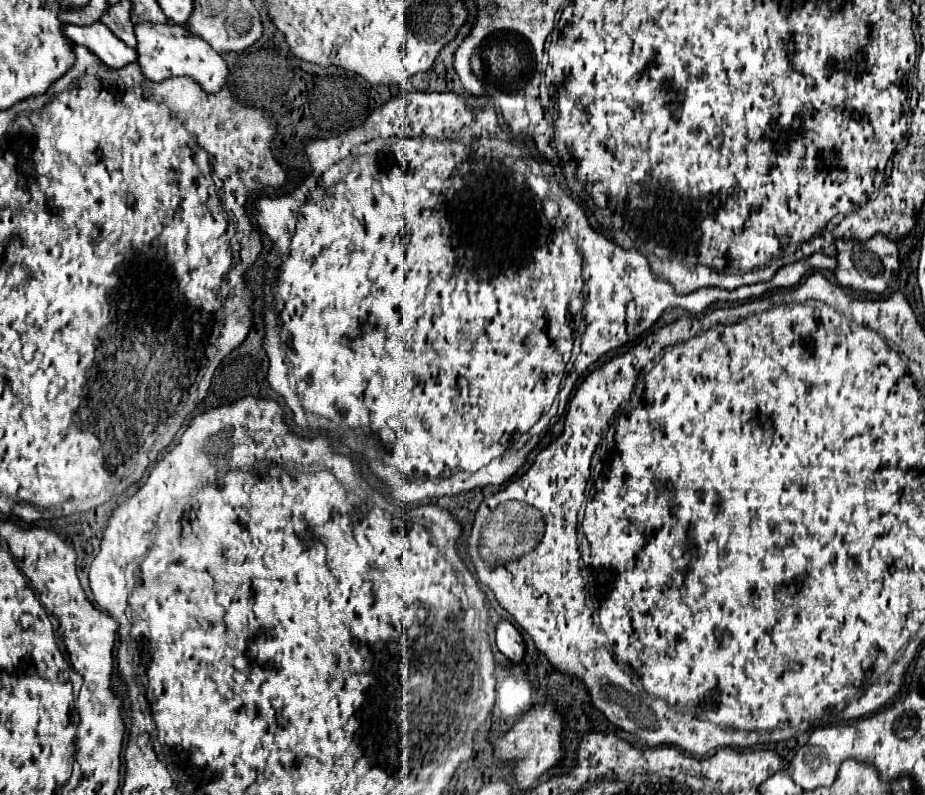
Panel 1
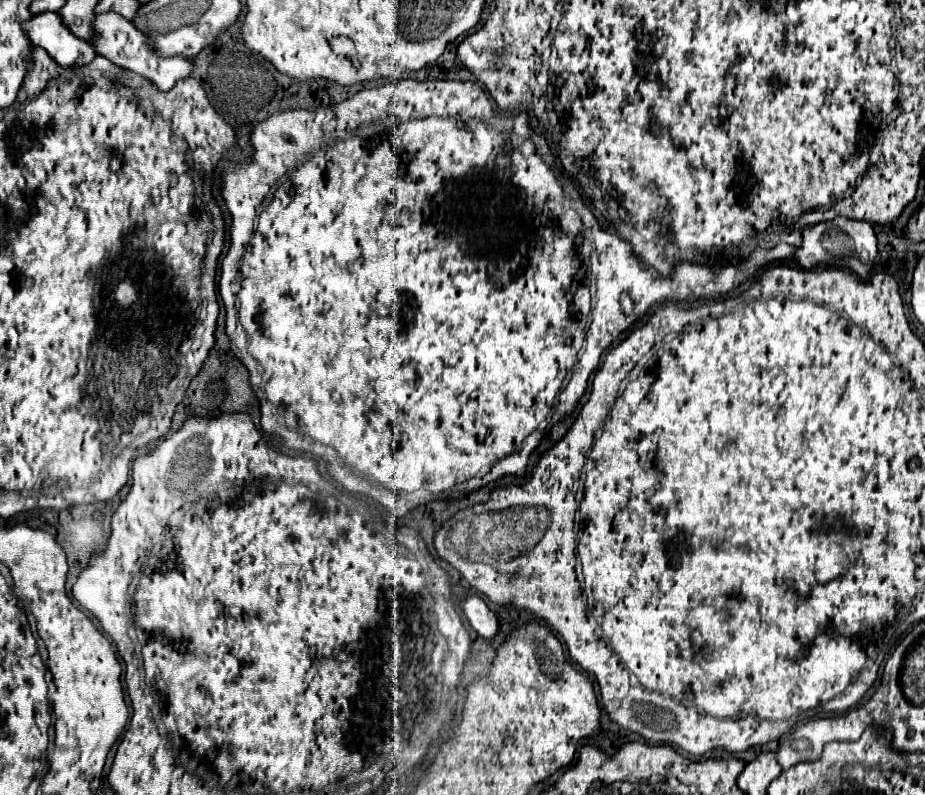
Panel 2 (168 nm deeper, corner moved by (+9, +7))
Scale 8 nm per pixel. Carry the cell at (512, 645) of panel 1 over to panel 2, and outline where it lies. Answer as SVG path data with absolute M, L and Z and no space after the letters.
M468 595L466 599L462 599L460 609L466 615L468 623L472 625L472 629L478 631L482 637L490 639L496 635L498 631L496 615L488 609L488 605L478 595Z

